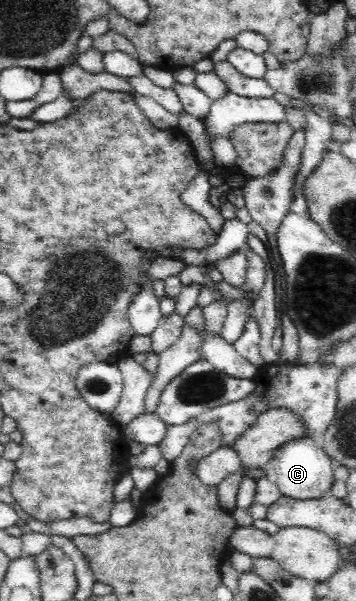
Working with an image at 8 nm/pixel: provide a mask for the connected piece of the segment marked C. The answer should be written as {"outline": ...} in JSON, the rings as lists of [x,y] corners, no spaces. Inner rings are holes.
{"outline":[[[309,436],[286,442],[278,447],[265,466],[265,477],[274,482],[283,496],[306,500],[320,498],[330,491],[333,485],[333,472],[336,460],[326,451],[316,446]]]}

